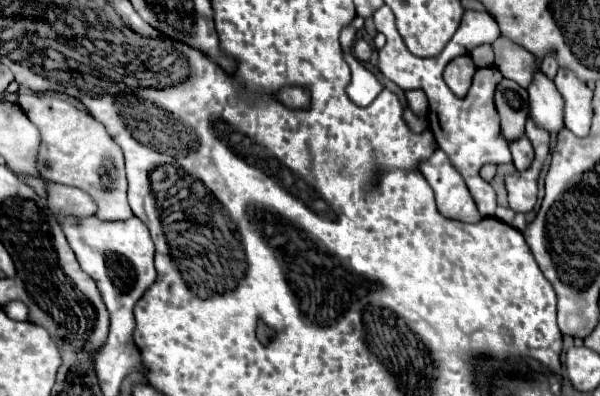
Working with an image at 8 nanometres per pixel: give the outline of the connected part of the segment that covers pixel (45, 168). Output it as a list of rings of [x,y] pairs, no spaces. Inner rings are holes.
[[[20,93],[18,105],[26,113],[26,117],[40,129],[42,139],[38,149],[38,171],[46,181],[72,185],[92,195],[98,201],[98,217],[104,221],[120,221],[134,215],[126,199],[128,183],[122,151],[106,133],[100,121],[96,121],[88,111],[74,107],[54,93]],[[106,159],[108,177],[102,175]]]

